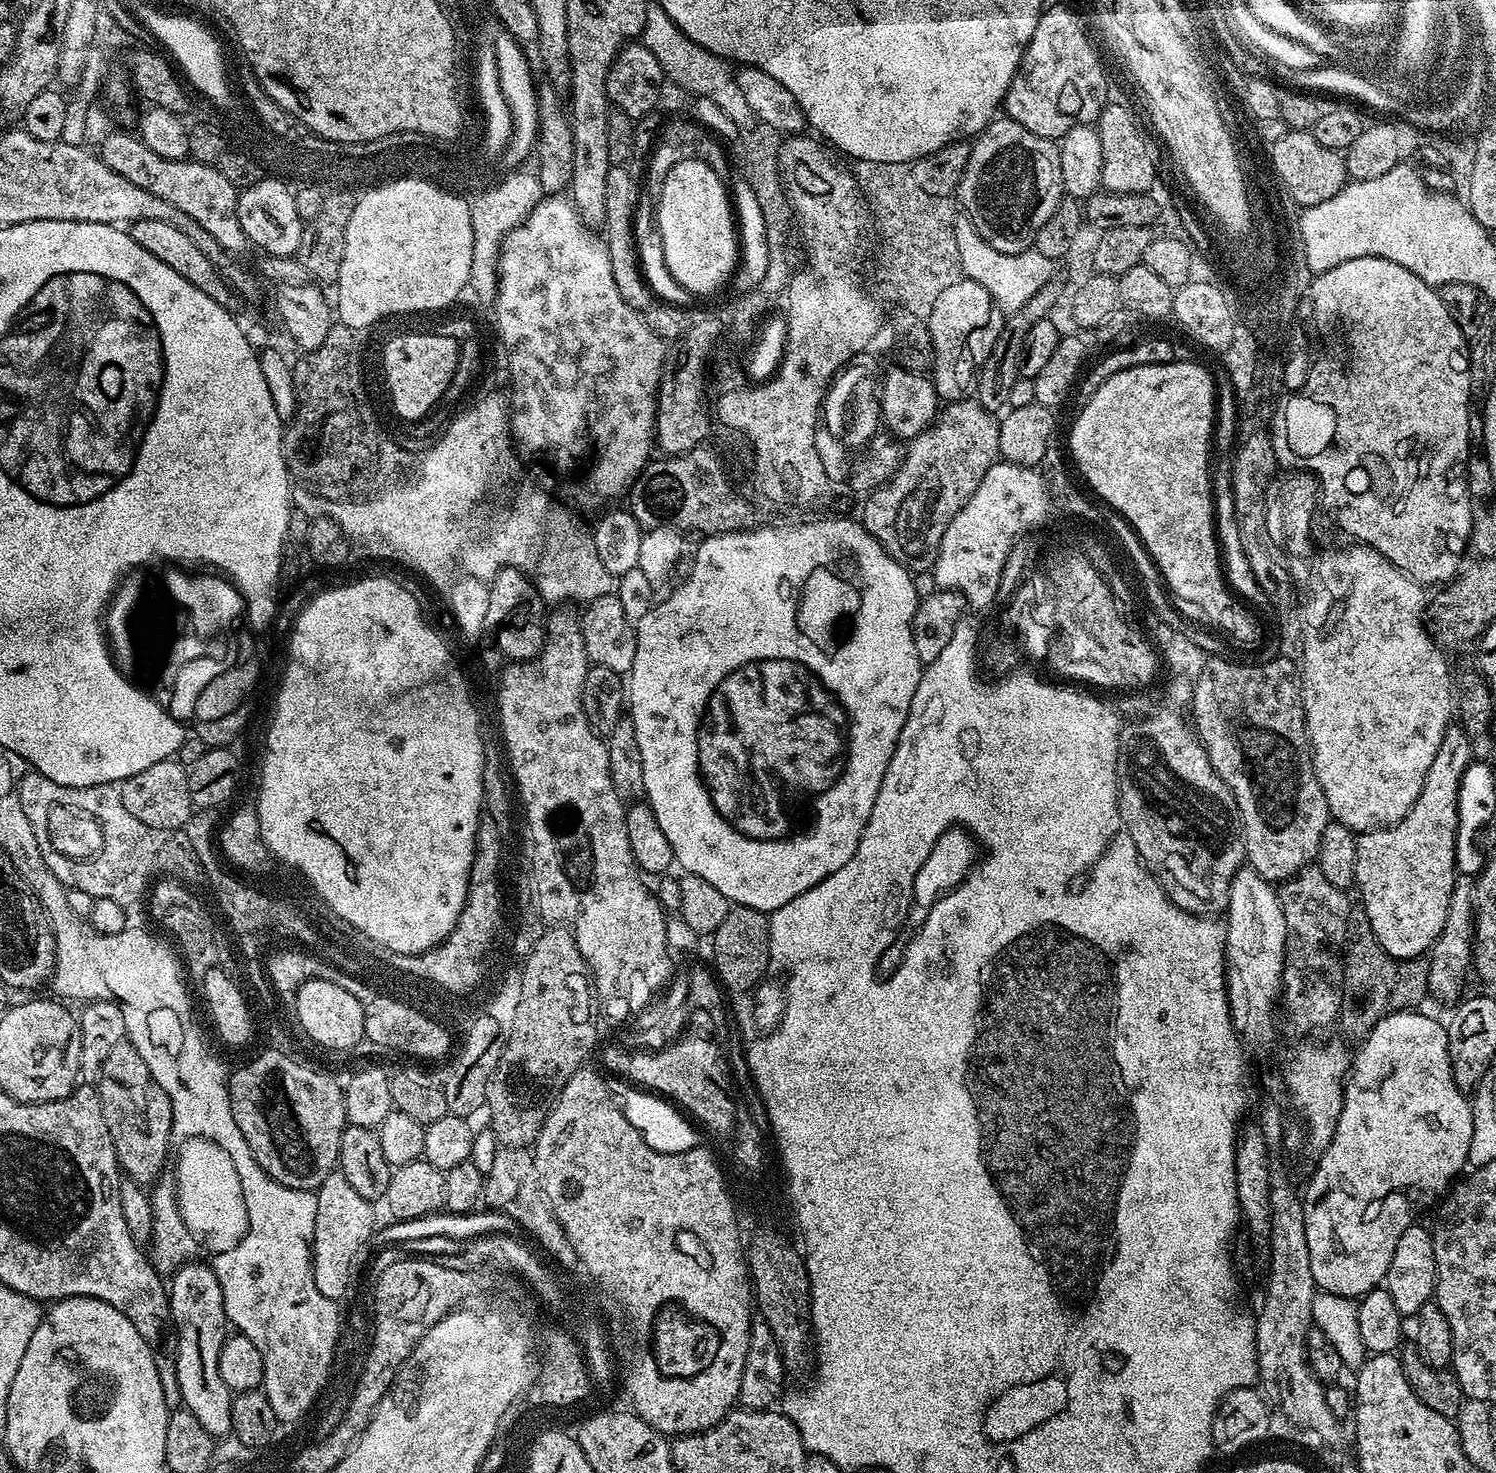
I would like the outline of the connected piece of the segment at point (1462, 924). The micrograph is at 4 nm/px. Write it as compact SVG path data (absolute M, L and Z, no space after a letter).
M1459 873L1452 888L1450 906L1447 908L1446 925L1442 934L1432 945L1427 959L1427 992L1418 1011L1431 1020L1439 1020L1443 1025L1452 1021L1456 1005L1462 998L1462 986L1466 970L1469 971L1472 961L1472 945L1475 943L1475 912L1473 910L1473 890L1475 877Z

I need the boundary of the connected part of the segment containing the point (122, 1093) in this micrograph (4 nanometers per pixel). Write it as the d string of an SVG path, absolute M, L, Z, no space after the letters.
M130 1042L110 1050L109 1057L100 1067L95 1090L102 1106L102 1118L106 1118L106 1130L110 1130L110 1138L114 1142L121 1173L135 1184L148 1186L151 1180L159 1178L164 1168L164 1159L167 1156L169 1159L173 1147L172 1103L166 1090L154 1082L150 1066L146 1066L142 1054L138 1054Z

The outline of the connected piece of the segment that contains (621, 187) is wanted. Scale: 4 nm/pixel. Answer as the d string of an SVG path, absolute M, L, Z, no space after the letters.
M624 166L609 167L606 174L606 218L603 231L608 231L606 243L610 254L610 274L614 274L614 286L618 286L618 294L622 294L622 302L630 306L635 312L643 313L652 307L654 293L644 279L640 266L640 253L636 247L636 232L632 228L632 215L636 212L636 199L640 196L640 188L634 177Z

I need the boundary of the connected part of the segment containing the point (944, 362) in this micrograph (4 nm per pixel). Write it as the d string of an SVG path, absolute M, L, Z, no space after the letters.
M962 278L954 282L954 286L946 286L946 290L938 294L938 298L927 309L926 319L932 339L930 379L935 384L941 401L960 401L975 397L980 369L992 353L994 342L1005 322L994 298L990 298L986 286L978 286L978 282Z

